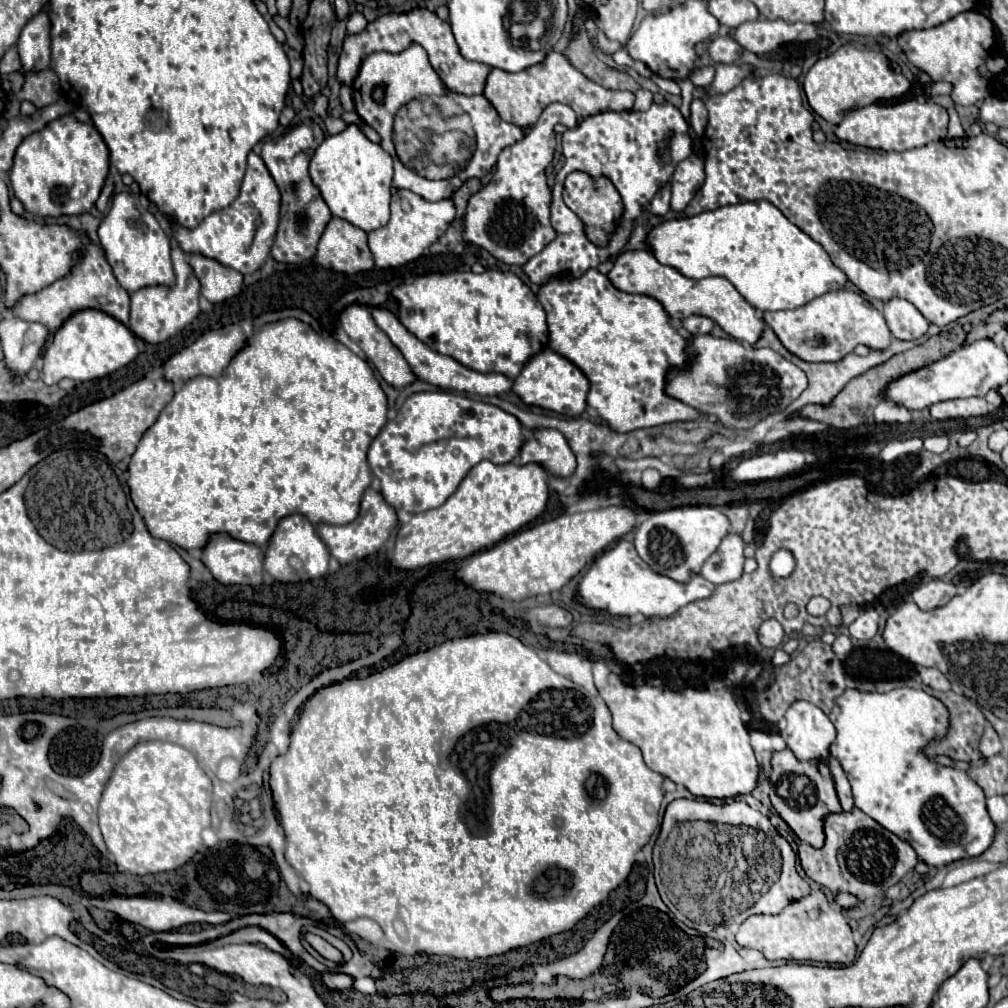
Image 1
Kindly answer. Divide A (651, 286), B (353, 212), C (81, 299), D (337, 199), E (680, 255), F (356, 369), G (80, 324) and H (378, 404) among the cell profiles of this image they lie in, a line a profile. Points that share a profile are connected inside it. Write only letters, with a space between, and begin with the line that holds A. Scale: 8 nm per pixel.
A
B D
C
E
F H
G

